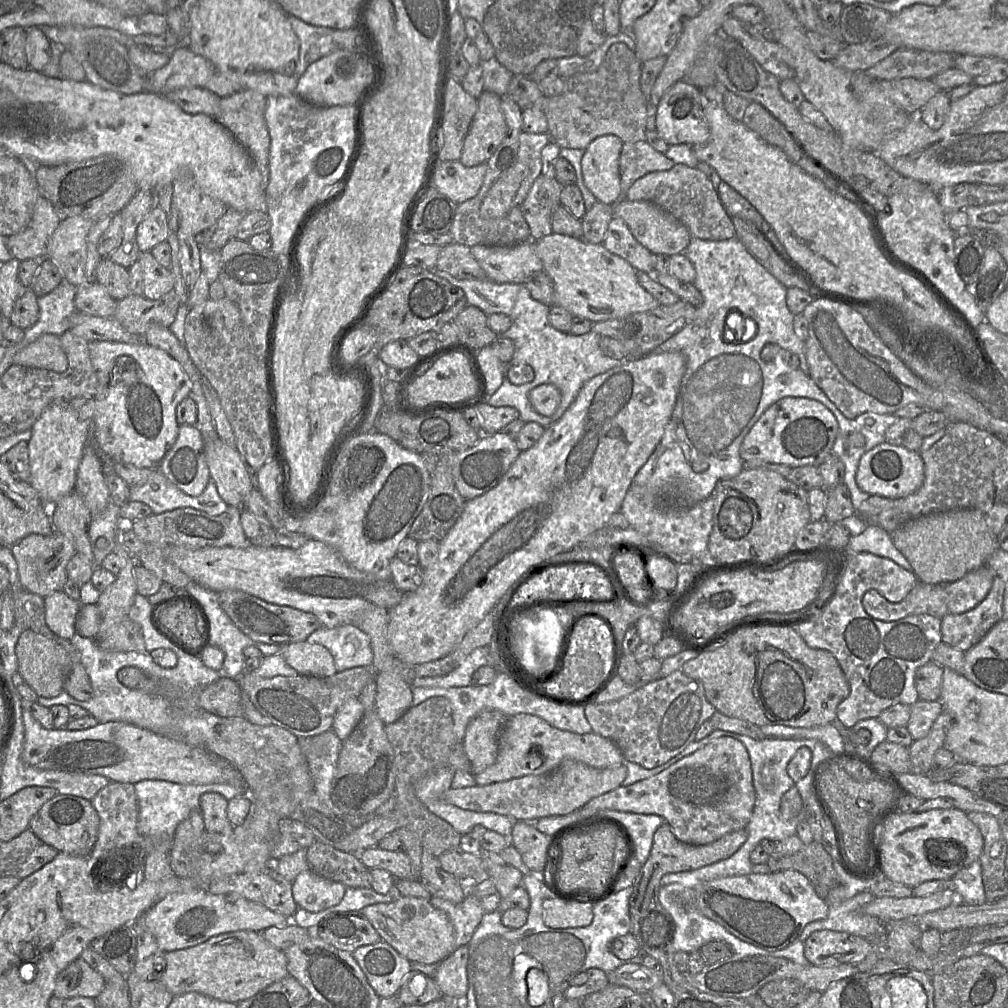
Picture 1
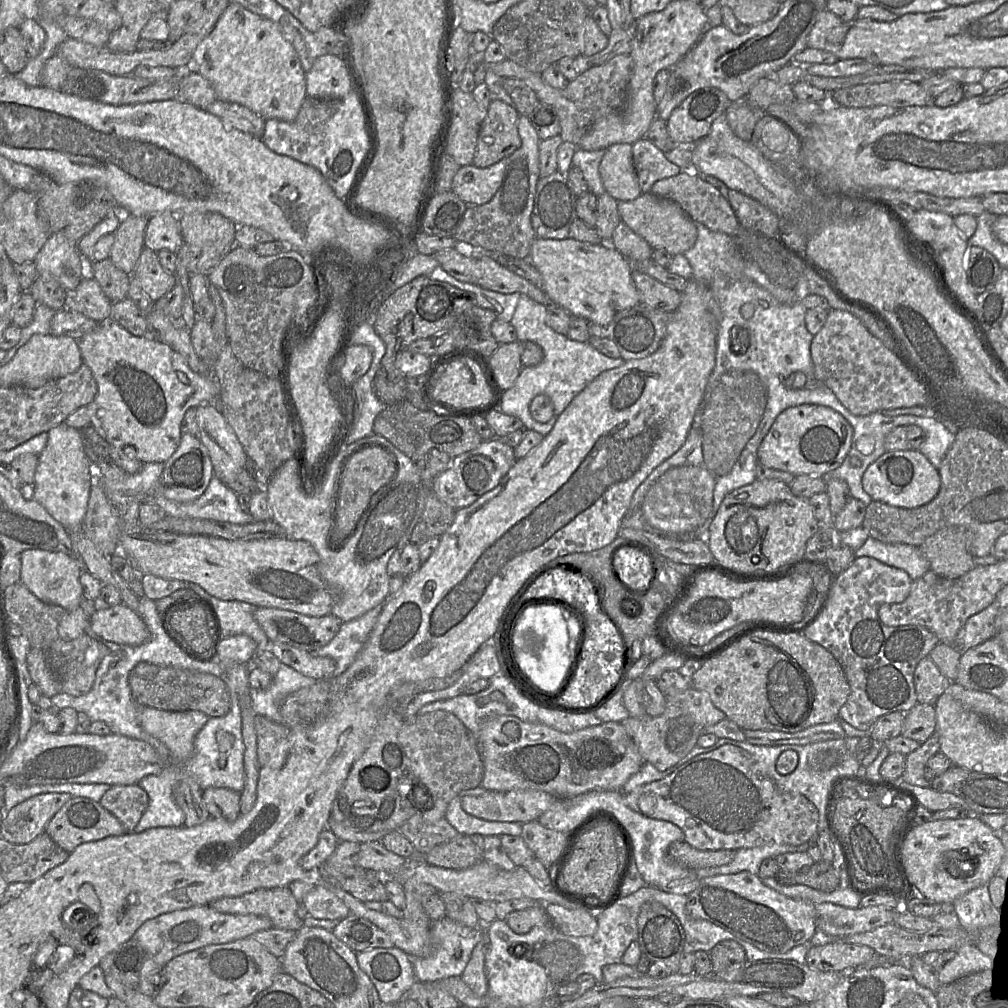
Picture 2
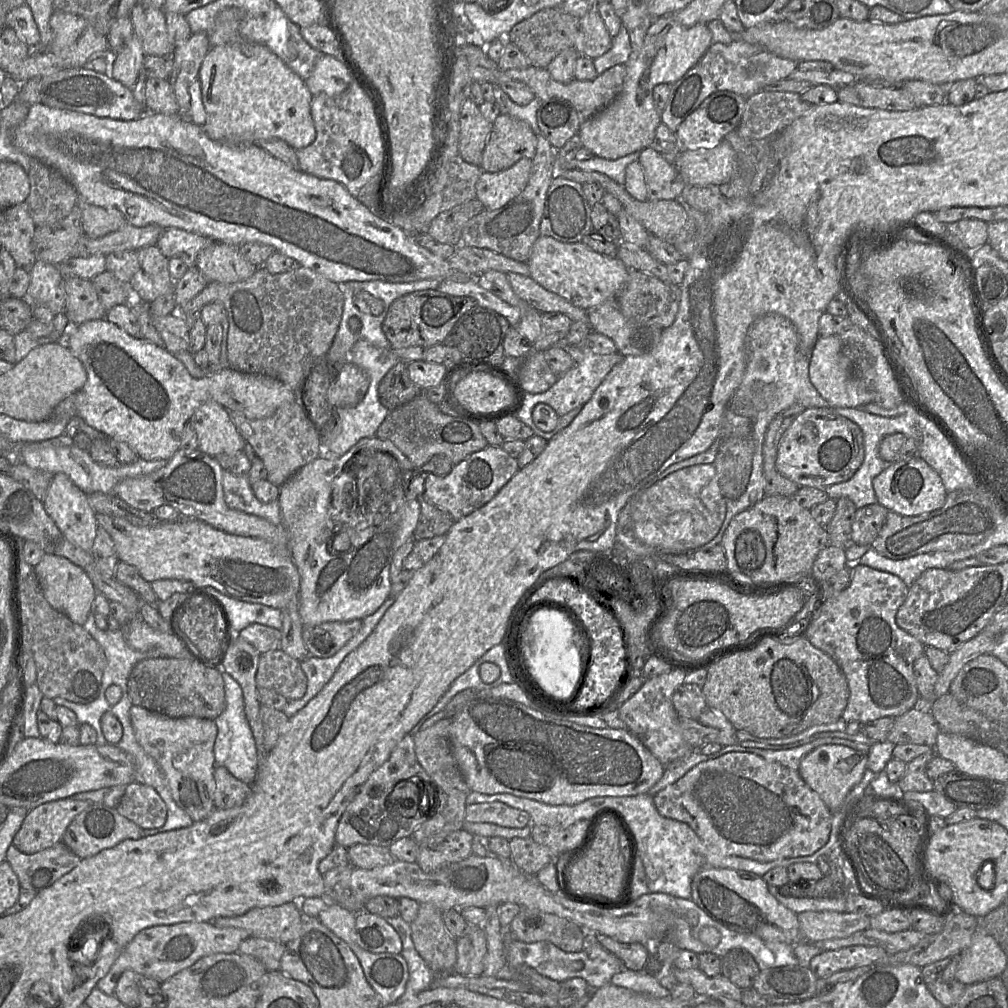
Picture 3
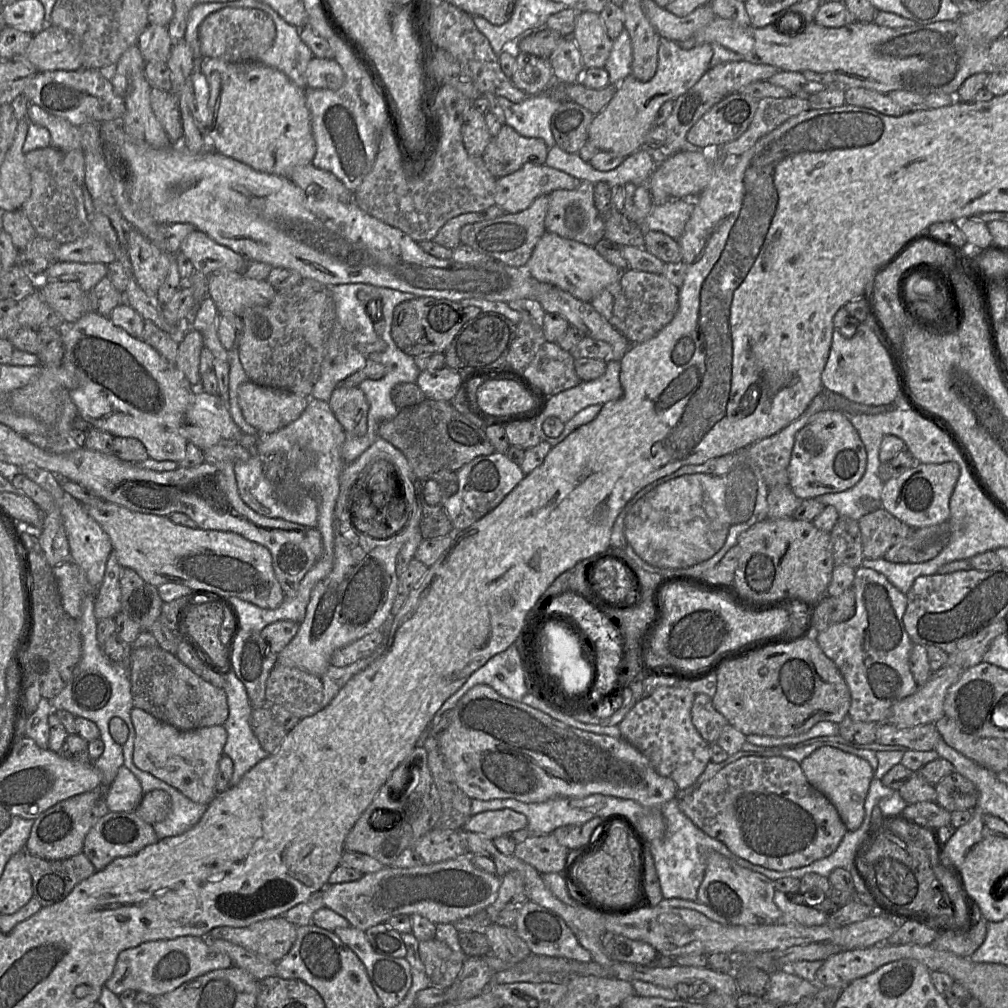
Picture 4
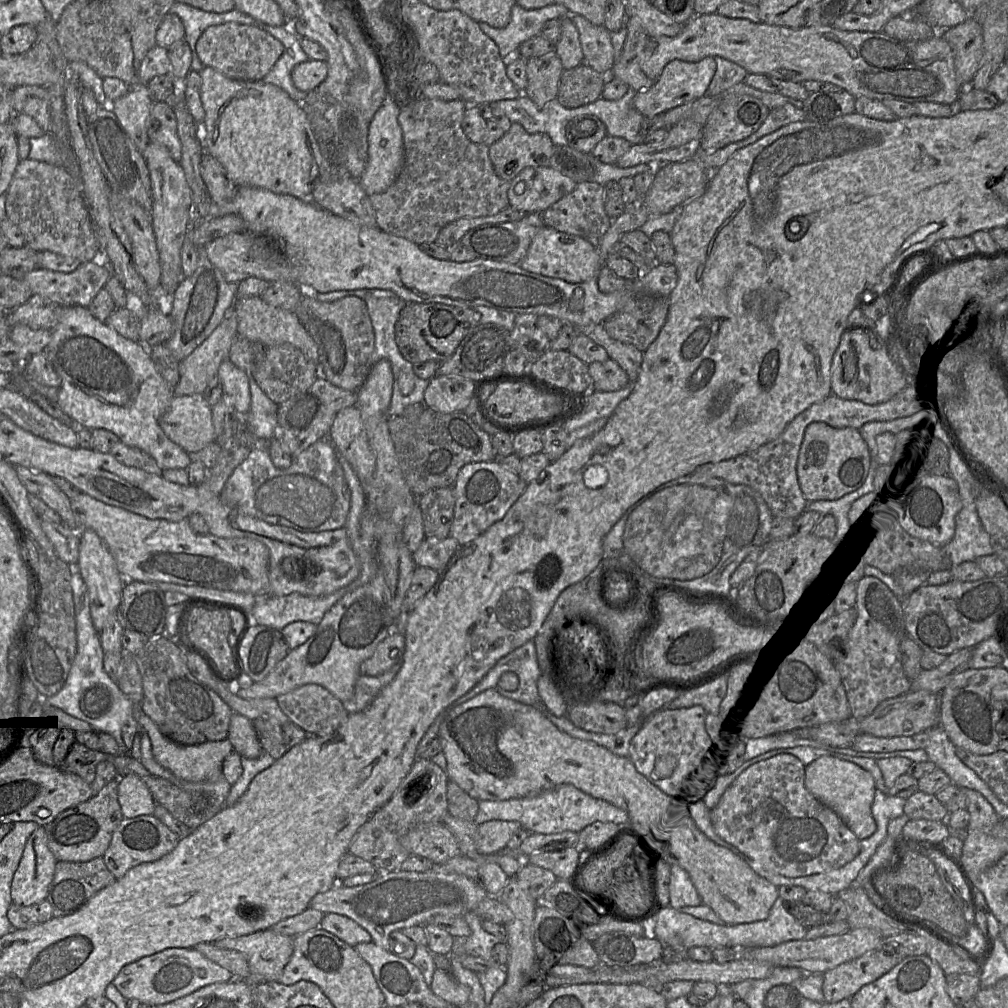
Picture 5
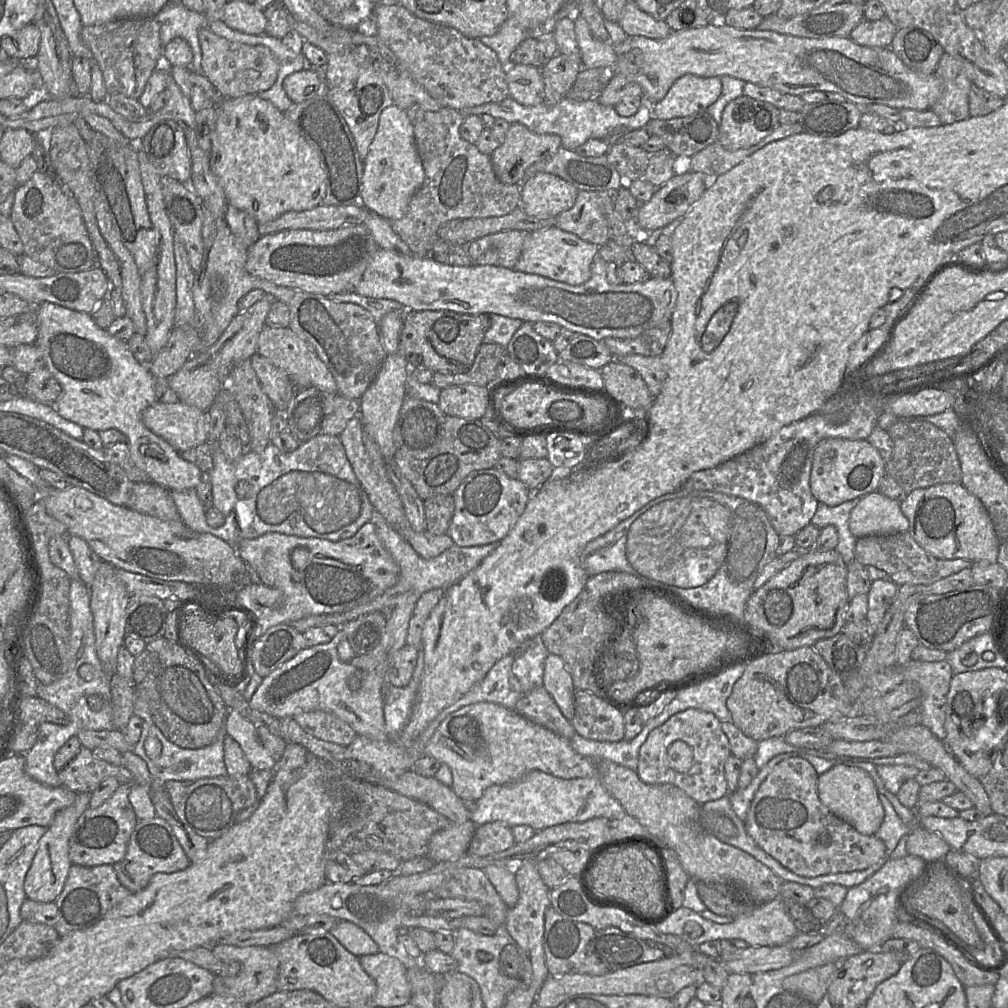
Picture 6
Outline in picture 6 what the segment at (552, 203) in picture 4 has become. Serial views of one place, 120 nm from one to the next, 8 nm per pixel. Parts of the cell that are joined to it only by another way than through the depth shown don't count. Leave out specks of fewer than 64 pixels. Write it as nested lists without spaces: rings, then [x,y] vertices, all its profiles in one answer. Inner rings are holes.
[[[578,191],[573,207],[555,217],[555,227],[599,247],[609,240],[605,205],[612,201],[609,191]]]

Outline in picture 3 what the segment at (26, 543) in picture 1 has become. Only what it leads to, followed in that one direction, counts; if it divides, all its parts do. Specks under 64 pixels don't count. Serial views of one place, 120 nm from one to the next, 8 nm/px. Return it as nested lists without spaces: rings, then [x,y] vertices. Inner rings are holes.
[[[44,554],[41,561],[34,567],[34,572],[48,603],[74,623],[83,626],[98,593],[85,571],[65,557]]]

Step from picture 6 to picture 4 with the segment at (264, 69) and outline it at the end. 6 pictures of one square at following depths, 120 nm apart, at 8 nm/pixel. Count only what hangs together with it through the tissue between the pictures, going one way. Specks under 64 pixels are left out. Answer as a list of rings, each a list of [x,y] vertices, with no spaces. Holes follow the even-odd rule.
[[[226,7],[210,14],[201,24],[198,40],[204,58],[218,58],[229,63],[259,61],[259,57],[273,44],[275,25],[260,9]]]

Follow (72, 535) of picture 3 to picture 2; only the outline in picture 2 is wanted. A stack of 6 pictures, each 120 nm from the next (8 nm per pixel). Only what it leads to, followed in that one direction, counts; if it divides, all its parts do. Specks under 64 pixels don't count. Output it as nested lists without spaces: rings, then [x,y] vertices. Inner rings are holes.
[[[64,422],[48,432],[47,444],[38,455],[32,485],[34,499],[69,533],[81,532],[94,474],[95,468],[84,452],[80,429],[72,428]]]

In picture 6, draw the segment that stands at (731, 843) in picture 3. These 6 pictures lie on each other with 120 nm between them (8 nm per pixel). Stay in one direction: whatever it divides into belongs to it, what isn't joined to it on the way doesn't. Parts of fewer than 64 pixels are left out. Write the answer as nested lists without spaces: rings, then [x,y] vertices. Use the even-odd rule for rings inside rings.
[[[801,757],[778,763],[757,789],[743,821],[755,843],[785,868],[805,878],[861,871],[885,857],[886,846],[876,835],[863,835],[822,804],[816,770]]]

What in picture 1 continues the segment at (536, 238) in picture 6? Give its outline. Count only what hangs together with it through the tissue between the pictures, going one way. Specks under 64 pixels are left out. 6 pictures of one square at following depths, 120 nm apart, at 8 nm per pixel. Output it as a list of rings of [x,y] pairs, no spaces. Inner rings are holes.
[[[552,233],[535,242],[536,253],[543,263],[543,271],[550,277],[553,287],[553,305],[590,322],[598,323],[645,312],[659,306],[657,300],[639,283],[637,272],[625,259],[611,253],[603,244],[590,244],[582,239]]]

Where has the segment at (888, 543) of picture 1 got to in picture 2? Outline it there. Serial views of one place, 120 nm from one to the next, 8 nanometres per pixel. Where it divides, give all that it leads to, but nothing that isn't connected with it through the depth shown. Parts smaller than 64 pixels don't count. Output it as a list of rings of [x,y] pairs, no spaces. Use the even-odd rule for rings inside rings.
[[[869,536],[865,543],[853,551],[856,557],[872,557],[905,571],[914,581],[930,569],[930,563],[919,547],[909,544],[883,543]]]

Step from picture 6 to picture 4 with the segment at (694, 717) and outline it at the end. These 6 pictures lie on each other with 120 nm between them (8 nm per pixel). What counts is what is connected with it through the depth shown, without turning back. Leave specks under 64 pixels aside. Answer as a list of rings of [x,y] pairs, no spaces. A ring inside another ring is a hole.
[[[680,686],[659,687],[650,696],[638,700],[617,725],[622,738],[649,760],[657,774],[672,779],[679,791],[691,787],[711,762],[711,745],[702,738],[691,720],[695,695],[689,689]]]

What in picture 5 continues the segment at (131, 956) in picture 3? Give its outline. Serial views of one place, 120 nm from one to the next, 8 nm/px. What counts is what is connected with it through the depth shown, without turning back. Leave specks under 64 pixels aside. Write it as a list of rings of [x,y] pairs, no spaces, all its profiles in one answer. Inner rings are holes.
[[[168,948],[121,968],[112,984],[126,999],[136,999],[142,1005],[159,1006],[184,997],[209,984],[228,982],[233,975],[212,962],[195,948]]]

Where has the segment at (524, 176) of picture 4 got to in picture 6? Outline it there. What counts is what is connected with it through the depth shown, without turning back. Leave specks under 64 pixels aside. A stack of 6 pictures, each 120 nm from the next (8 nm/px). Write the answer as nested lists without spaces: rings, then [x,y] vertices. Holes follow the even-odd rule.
[[[539,172],[520,184],[520,208],[530,216],[556,217],[575,204],[578,190],[562,178]]]

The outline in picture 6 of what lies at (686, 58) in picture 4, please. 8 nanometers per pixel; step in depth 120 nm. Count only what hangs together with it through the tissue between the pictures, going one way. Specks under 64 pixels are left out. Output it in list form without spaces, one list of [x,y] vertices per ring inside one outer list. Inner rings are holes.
[[[686,74],[673,83],[661,101],[652,104],[652,115],[658,119],[669,120],[706,111],[719,98],[721,91],[722,84],[720,77],[702,78]]]

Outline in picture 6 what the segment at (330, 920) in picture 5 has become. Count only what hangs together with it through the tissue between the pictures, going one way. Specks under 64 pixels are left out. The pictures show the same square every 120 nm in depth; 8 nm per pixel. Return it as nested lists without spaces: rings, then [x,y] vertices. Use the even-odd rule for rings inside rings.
[[[339,920],[330,930],[333,936],[357,957],[378,953],[379,947],[374,939],[361,927],[347,920]]]

